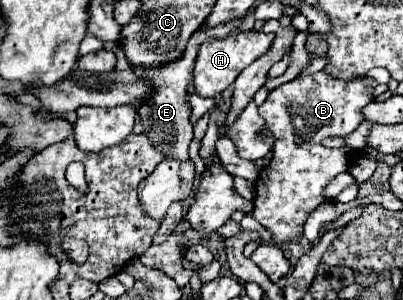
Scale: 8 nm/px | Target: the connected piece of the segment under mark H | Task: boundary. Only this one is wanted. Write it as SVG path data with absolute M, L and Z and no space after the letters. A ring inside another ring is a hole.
M251 30L251 32L233 32L227 36L227 40L205 40L199 46L199 56L193 70L195 92L203 98L219 96L225 88L229 88L235 82L241 70L245 70L251 62L255 62L259 56L263 56L269 50L273 38L275 38L273 34Z

